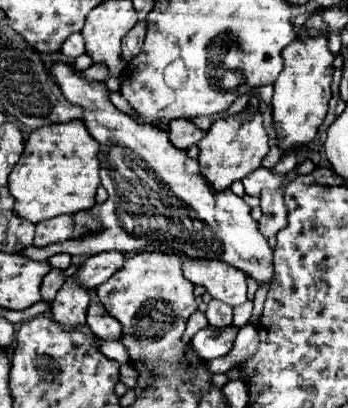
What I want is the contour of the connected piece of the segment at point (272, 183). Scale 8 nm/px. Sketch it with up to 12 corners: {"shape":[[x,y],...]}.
{"shape":[[259,167],[243,179],[245,193],[259,197],[263,189],[279,189],[287,175]]}

